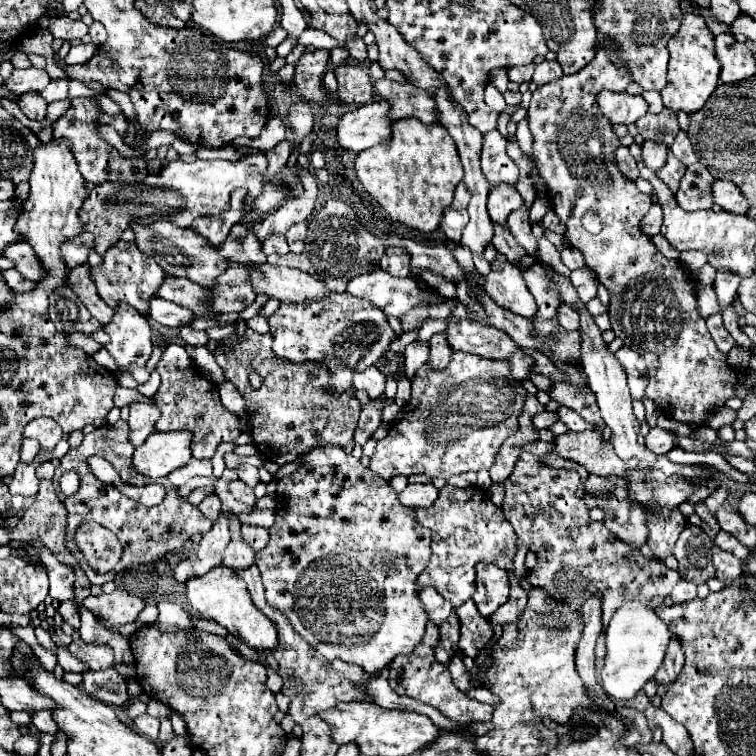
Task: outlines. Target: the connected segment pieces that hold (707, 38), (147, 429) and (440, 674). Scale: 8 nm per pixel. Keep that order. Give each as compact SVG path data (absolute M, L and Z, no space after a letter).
M685 13L681 29L669 41L669 73L667 73L667 87L661 91L663 103L671 111L685 111L693 113L699 111L719 81L719 61L715 59L715 45L713 33L707 27L705 19L697 13Z
M131 403L129 413L129 443L133 447L139 447L147 435L153 431L153 425L159 417L159 409L149 403Z
M427 623L423 639L415 647L413 655L411 657L395 657L393 665L389 667L389 685L391 685L391 689L399 695L407 695L407 697L413 697L421 703L427 703L427 705L435 707L437 711L441 711L447 719L451 719L455 723L461 723L461 725L487 723L493 715L493 707L485 705L485 703L479 703L475 699L469 699L467 695L463 695L463 691L459 691L453 685L447 667L441 665L439 661L435 661L433 645L437 645L437 627L433 623Z

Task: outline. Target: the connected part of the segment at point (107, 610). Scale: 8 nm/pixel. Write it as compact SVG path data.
M113 591L111 595L89 595L85 607L95 615L95 619L105 627L121 627L133 623L143 611L145 601L127 591Z

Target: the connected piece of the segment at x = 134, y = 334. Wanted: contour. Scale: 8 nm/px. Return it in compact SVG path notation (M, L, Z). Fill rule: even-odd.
M125 301L115 307L115 315L107 325L103 325L103 331L111 337L105 349L115 357L117 367L143 367L151 357L151 327L147 319Z

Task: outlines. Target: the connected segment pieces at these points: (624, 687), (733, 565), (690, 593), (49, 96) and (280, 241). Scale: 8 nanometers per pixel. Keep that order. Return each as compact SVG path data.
M637 601L623 603L611 617L607 627L607 653L601 667L601 685L605 693L617 701L633 699L647 681L659 671L671 633L657 613Z
M713 547L713 565L715 565L715 577L723 583L723 585L733 585L743 569L741 569L741 561L737 557L733 557L731 553L725 553L717 547Z
M679 581L675 587L673 587L673 591L671 591L671 599L673 599L673 603L683 603L683 601L693 601L697 597L697 589L695 589L695 585L693 583L689 583L689 581Z
M55 79L55 81L51 81L51 83L41 91L41 97L45 97L45 101L47 101L47 103L67 99L67 97L69 97L67 83L69 83L67 79Z
M271 235L271 242L269 246L269 237L263 243L263 249L265 250L265 254L269 255L270 251L275 251L279 255L287 254L289 250L289 246L287 244L286 238L284 235Z

